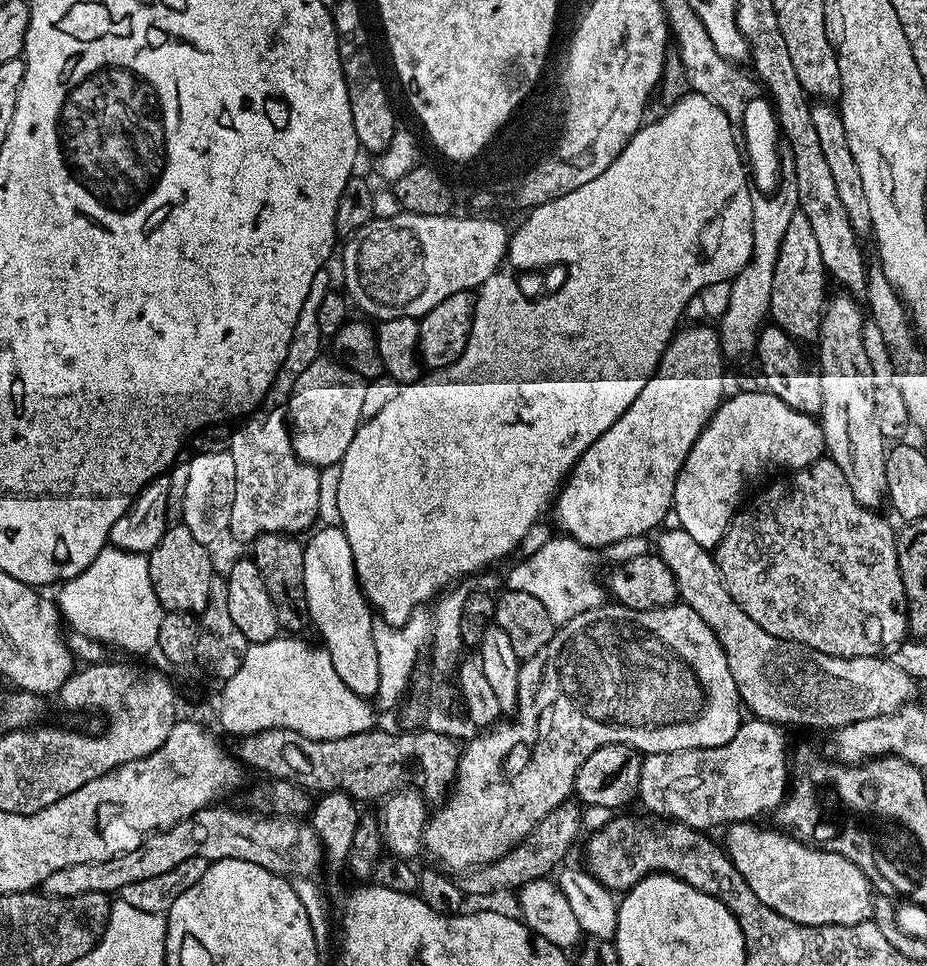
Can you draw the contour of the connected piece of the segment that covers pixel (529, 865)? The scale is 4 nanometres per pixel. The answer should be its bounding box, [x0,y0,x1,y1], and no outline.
[462,802,582,896]

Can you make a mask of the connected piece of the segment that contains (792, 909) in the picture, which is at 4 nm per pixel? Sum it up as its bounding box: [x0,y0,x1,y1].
[723,822,874,926]

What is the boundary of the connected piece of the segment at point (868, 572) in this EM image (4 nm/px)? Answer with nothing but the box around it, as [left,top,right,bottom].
[714,458,908,659]

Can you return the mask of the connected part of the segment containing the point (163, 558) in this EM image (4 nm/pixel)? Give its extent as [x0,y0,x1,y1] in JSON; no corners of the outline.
[147,522,214,614]

